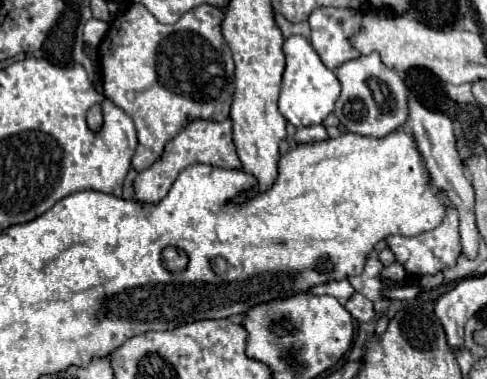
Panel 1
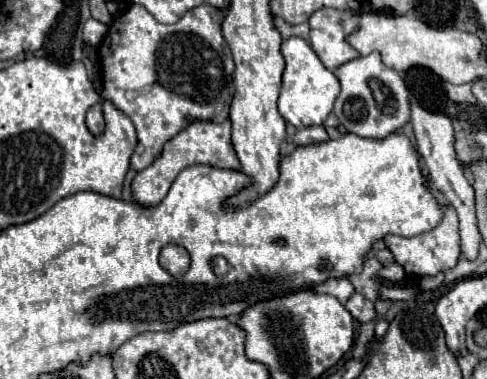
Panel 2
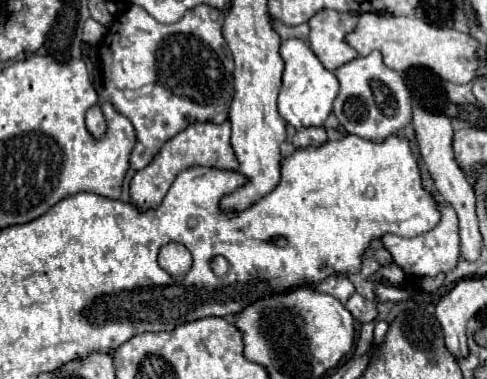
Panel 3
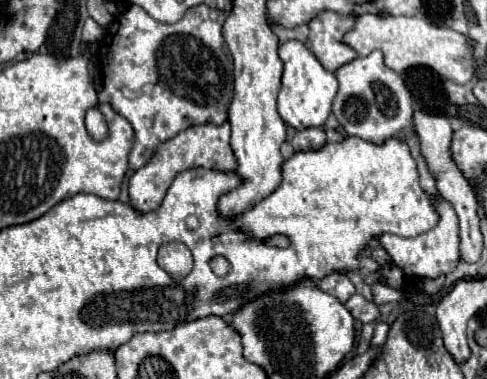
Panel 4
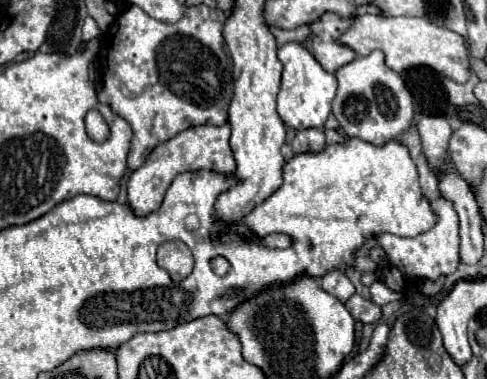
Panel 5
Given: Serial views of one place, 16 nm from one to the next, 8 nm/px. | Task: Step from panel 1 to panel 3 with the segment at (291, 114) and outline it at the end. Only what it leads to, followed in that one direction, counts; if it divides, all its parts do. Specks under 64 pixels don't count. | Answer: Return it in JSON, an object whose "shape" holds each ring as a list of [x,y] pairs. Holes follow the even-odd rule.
{"shape":[[[302,40],[282,42],[280,56],[284,60],[284,74],[282,74],[282,86],[278,96],[280,116],[296,130],[308,128],[308,126],[322,126],[328,114],[332,112],[332,102],[338,92],[336,76],[320,64],[316,54]]]}

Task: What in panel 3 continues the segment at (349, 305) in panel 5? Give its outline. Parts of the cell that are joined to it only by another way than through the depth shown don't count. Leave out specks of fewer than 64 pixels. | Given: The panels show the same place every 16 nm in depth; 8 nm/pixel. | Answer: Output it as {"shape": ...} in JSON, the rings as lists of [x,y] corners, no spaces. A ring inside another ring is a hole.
{"shape":[[[354,294],[348,302],[346,302],[346,310],[360,322],[374,322],[378,318],[378,308],[374,302],[366,300],[360,294]]]}

